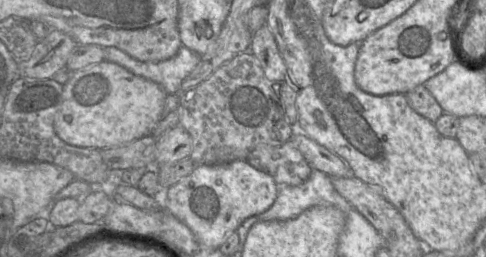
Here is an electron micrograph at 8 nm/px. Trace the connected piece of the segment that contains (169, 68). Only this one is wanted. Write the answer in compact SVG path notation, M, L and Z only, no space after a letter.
M185 46L178 53L161 62L142 62L115 47L104 47L105 61L116 63L131 73L160 85L167 94L176 94L182 81L194 70L201 55Z

